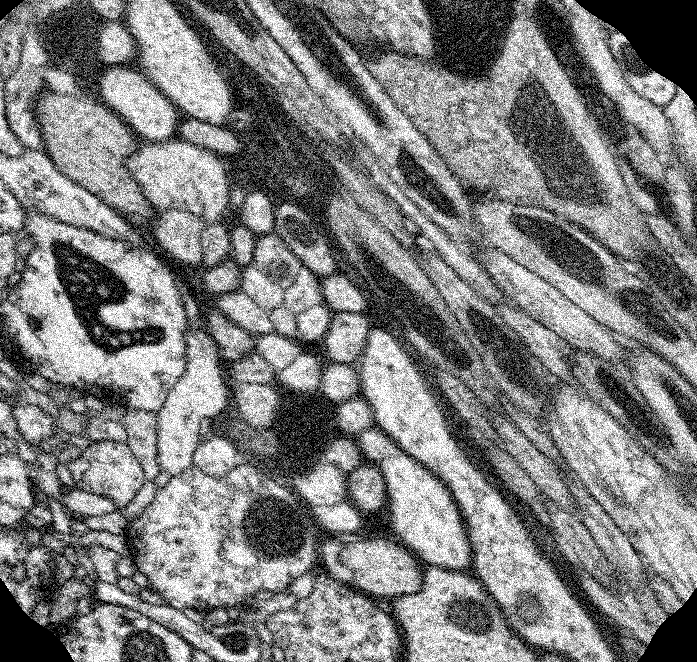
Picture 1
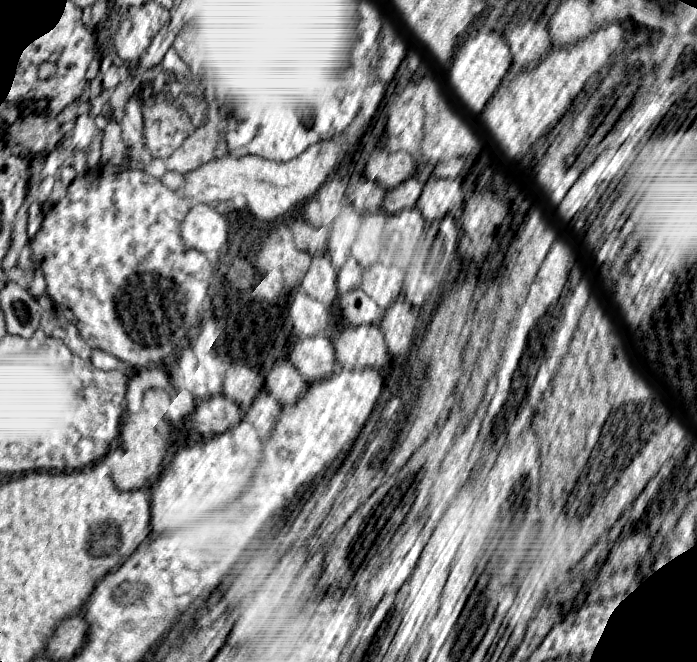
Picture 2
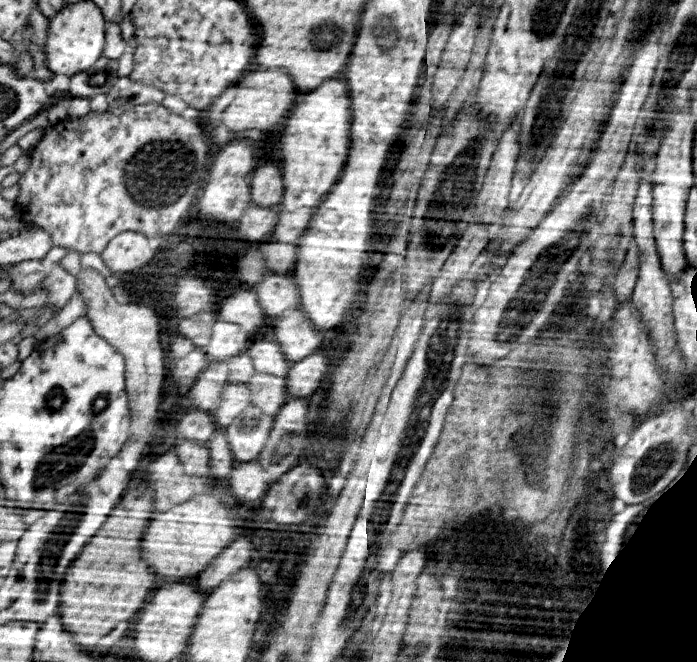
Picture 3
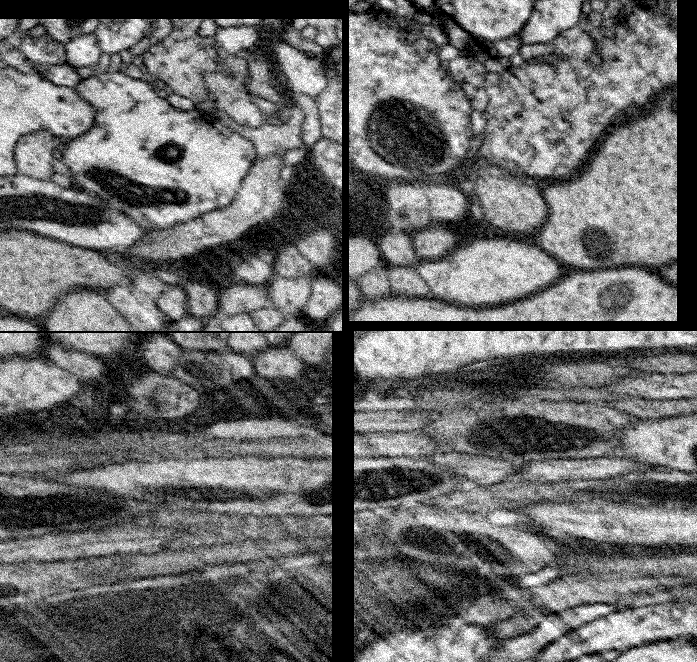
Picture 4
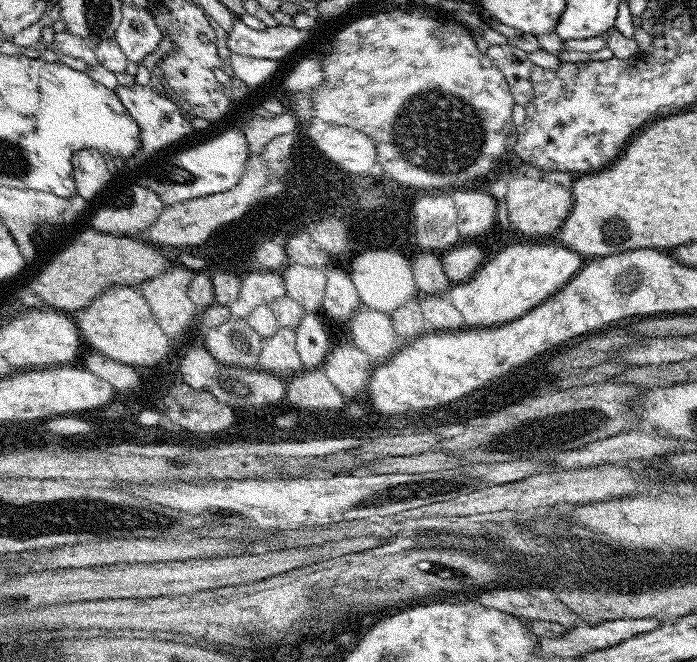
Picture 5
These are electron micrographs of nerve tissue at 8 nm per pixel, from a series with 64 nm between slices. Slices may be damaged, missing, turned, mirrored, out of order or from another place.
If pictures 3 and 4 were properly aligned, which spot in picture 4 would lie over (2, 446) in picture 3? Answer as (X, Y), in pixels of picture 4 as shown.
(105, 122)

